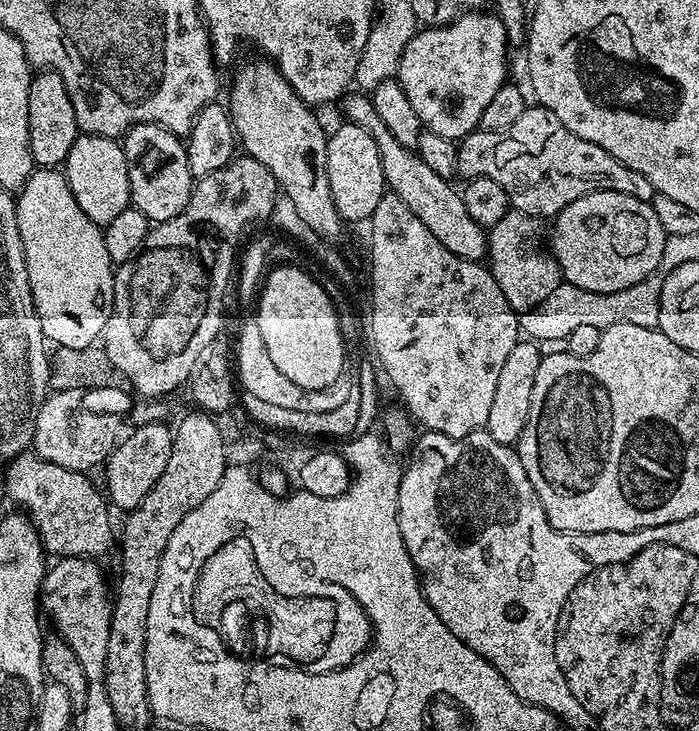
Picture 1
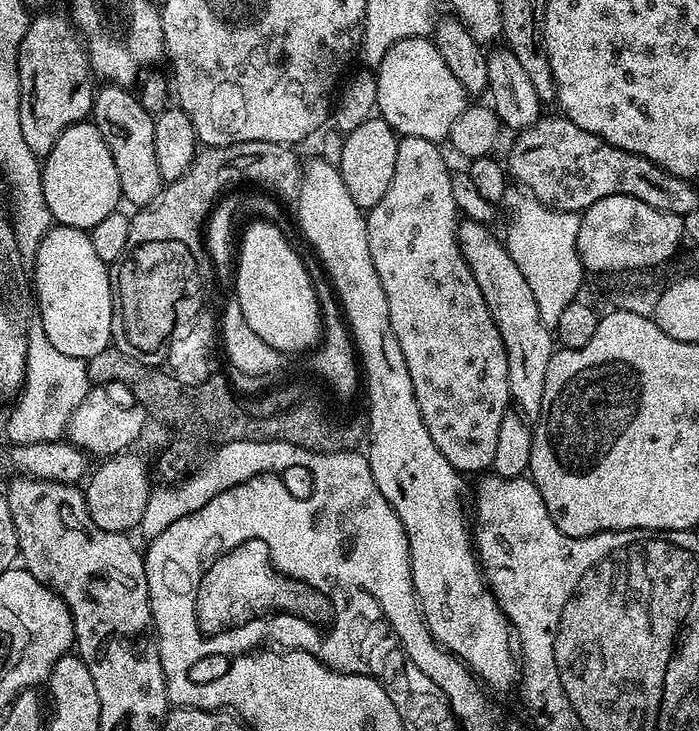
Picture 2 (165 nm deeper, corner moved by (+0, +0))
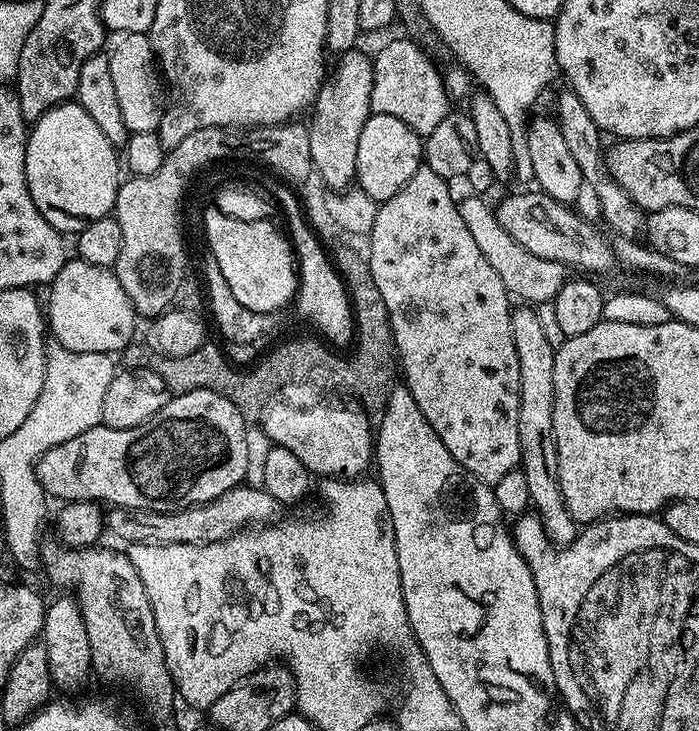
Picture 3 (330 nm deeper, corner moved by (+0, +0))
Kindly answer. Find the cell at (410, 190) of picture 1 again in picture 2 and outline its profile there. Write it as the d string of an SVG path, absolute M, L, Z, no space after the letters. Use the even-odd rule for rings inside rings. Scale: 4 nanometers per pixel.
M464 218L459 221L456 237L462 258L466 258L466 266L470 266L470 274L474 274L474 282L478 282L482 298L486 298L486 310L490 310L490 318L494 318L506 350L511 403L525 420L534 422L542 410L542 390L546 388L546 366L550 366L554 336L542 322L542 314L538 314L534 290L530 290L530 282L526 282L526 277L522 275L520 261L510 258L503 239L497 233L495 236L492 230L489 225Z

